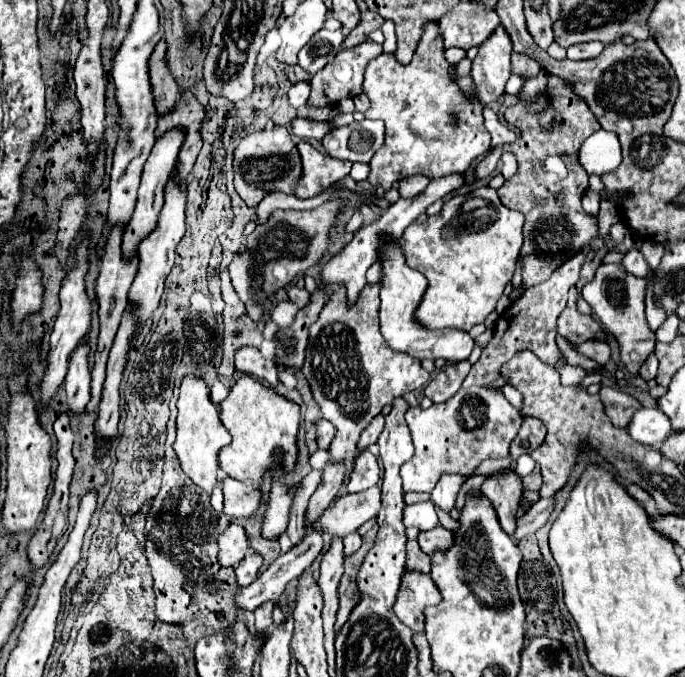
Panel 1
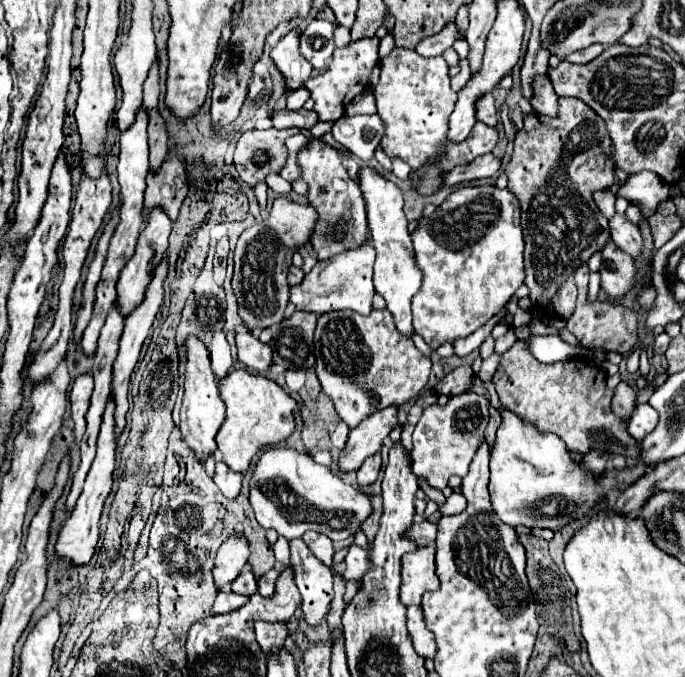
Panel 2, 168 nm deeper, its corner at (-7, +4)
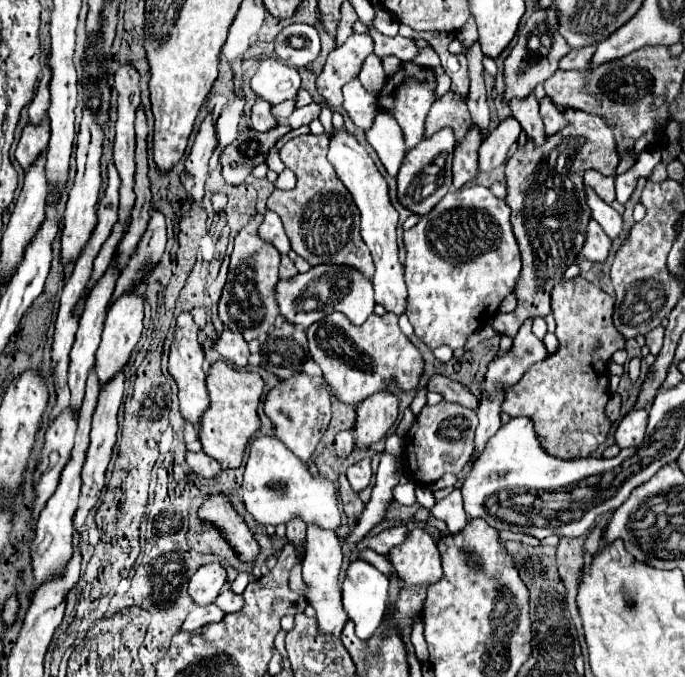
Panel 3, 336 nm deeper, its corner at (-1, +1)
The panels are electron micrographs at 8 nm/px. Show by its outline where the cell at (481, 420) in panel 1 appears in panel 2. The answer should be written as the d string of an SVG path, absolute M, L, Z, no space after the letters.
M464 392L460 396L452 396L446 406L428 406L412 436L412 472L416 476L424 476L430 486L440 490L448 484L450 476L464 476L476 454L476 448L480 446L480 440L484 438L488 424L488 402L488 396Z

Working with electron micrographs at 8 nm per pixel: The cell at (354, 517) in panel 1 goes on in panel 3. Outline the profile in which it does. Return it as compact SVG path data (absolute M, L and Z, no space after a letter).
M258 437L250 443L250 457L246 461L244 481L242 481L242 499L246 511L260 525L288 525L292 519L314 523L318 527L336 531L342 525L342 513L338 503L338 493L334 491L334 483L316 473L312 475L290 449L284 447L276 437Z

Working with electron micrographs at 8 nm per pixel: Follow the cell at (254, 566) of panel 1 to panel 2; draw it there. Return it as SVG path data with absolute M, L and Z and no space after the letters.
M244 570L234 582L232 582L232 592L236 594L244 594L244 596L252 596L258 592L258 584L256 584L256 576L250 570Z

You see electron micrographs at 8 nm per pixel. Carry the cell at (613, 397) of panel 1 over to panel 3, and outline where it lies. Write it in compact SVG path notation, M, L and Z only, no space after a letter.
M614 393L606 405L606 415L610 417L610 421L618 421L620 419L620 395Z

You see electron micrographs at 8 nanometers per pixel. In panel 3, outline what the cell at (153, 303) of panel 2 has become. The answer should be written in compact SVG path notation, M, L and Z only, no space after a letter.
M124 371L118 373L118 377L114 377L114 381L106 383L106 387L100 389L100 399L98 399L98 407L94 411L94 421L92 421L92 431L90 431L90 447L86 453L86 463L82 469L82 495L80 495L80 505L78 511L74 515L74 529L76 531L84 531L86 525L86 517L90 513L90 509L96 505L96 501L100 499L100 491L104 487L104 475L106 475L106 467L110 463L112 457L112 447L116 443L116 431L118 431L118 409L120 409L120 401L122 401L122 391L124 391Z

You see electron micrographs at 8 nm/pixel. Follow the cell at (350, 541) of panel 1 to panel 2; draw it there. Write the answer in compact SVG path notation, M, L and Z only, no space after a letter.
M352 544L344 562L346 562L346 570L344 570L344 574L342 574L342 576L344 576L344 580L346 580L346 582L354 580L358 586L362 586L364 574L372 568L370 552L368 552L368 550L358 548L356 544Z

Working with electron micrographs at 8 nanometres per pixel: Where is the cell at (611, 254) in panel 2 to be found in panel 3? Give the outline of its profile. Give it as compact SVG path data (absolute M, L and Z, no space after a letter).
M592 219L588 223L588 237L586 237L586 243L584 243L584 249L582 249L582 255L592 261L592 263L604 263L608 253L610 253L610 247L612 247L612 241L608 239L608 235L600 229L600 225Z

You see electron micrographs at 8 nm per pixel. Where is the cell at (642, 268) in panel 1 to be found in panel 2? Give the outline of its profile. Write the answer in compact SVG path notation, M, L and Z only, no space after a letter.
M614 214L610 220L610 236L614 240L614 244L624 250L626 254L630 254L632 258L640 254L642 250L642 236L640 230L634 222L630 222L624 214Z

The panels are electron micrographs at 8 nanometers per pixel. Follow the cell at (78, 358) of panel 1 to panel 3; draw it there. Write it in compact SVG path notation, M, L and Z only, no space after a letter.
M66 407L66 411L62 411L62 415L58 415L46 431L46 443L42 449L42 457L38 459L38 471L34 473L34 487L38 495L34 505L34 521L38 519L40 509L56 491L62 467L66 467L66 463L70 461L76 423L78 411L70 411L70 407Z

